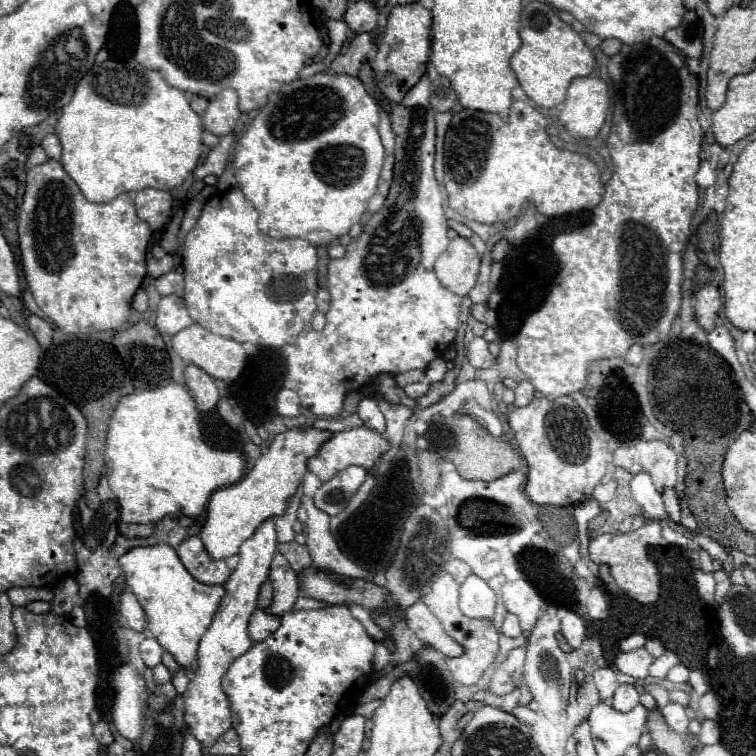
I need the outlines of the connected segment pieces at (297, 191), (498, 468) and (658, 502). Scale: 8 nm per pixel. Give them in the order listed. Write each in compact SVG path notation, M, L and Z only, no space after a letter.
M319 72L311 78L297 78L295 82L283 84L281 92L271 94L267 104L257 112L257 116L253 118L253 122L249 124L249 128L245 130L245 134L237 140L235 144L235 154L233 154L233 166L235 166L235 178L237 184L241 188L241 192L245 194L245 198L253 204L253 208L259 212L259 230L263 230L265 234L269 234L271 238L305 238L315 246L329 246L333 240L349 234L351 226L355 222L359 222L359 218L363 216L363 212L367 210L367 202L369 198L377 192L377 182L379 182L379 174L383 168L383 158L385 158L385 150L379 138L379 106L377 102L367 94L363 82L355 76L349 74L329 74L329 72Z
M451 416L451 418L439 418L431 424L427 436L431 440L431 450L435 450L439 456L443 456L445 460L453 462L459 470L459 474L465 480L497 480L513 470L521 468L521 456L515 452L515 448L505 442L505 440L515 440L515 432L511 430L508 421L504 421L501 416L499 424L501 424L501 438L499 436L491 436L483 426L479 426L473 418L469 416Z
M637 472L637 474L633 474L633 476L631 476L631 484L629 484L629 488L631 488L631 494L633 494L635 502L637 502L643 510L647 510L649 516L653 516L653 518L661 518L663 538L669 540L671 534L673 534L673 530L671 530L669 524L663 520L663 516L665 516L663 498L661 498L661 494L657 492L657 488L655 488L651 476L649 476L647 472Z

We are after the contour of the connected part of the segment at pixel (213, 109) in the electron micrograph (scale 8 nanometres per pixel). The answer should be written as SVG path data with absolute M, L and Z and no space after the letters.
M231 88L221 90L217 96L209 100L207 110L203 112L203 128L211 134L225 136L235 128L241 112L237 106L237 92Z

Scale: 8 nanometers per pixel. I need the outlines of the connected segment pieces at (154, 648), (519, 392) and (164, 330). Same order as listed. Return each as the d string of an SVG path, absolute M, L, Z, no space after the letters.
M149 636L141 642L141 658L143 658L145 666L149 666L149 668L157 666L161 662L161 654L163 654L163 648L153 636Z
M529 380L521 382L515 388L515 406L527 406L533 398L535 398L535 388L533 388L533 384Z
M175 294L163 296L157 306L157 328L161 334L175 334L187 326L191 326L193 320L187 312L187 306L183 300Z

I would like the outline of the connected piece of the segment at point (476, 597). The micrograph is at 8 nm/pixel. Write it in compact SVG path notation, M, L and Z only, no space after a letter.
M471 574L461 584L459 606L465 616L471 618L489 618L493 622L495 616L495 593L483 578Z

